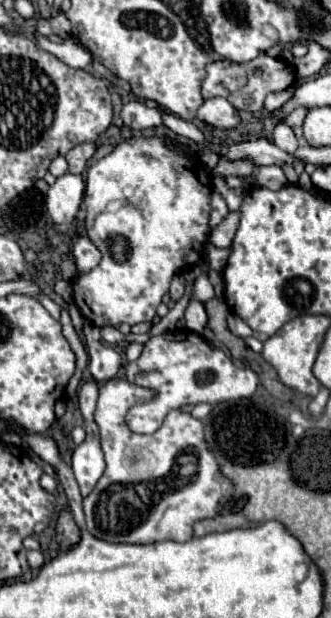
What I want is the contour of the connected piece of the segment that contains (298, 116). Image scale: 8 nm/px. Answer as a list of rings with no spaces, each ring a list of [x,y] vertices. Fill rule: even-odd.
[[[297,108],[297,110],[293,110],[293,112],[289,114],[289,118],[285,120],[285,122],[293,128],[293,132],[295,132],[295,136],[297,136],[297,140],[299,140],[299,144],[301,144],[301,146],[305,144],[305,140],[303,140],[303,130],[301,130],[305,114],[307,114],[307,110],[305,110],[305,108]]]

